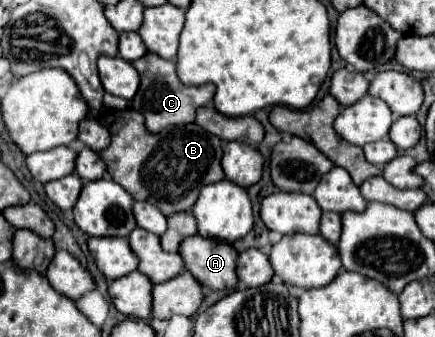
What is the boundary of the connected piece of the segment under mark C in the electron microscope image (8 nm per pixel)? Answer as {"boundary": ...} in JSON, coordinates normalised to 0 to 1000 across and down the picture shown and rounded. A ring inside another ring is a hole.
{"boundary":[[[336,160],[331,172],[317,172],[308,184],[317,220],[322,220],[322,267],[313,273],[303,297],[303,320],[322,326],[336,350],[336,374],[345,392],[368,392],[382,374],[405,368],[432,368],[451,350],[451,326],[460,315],[478,315],[492,291],[497,255],[492,249],[464,249],[464,255],[428,255],[414,243],[405,220],[405,184],[377,178],[359,160]]]}

